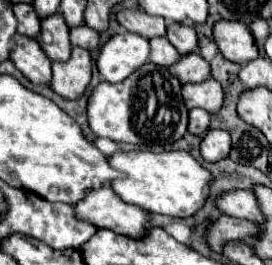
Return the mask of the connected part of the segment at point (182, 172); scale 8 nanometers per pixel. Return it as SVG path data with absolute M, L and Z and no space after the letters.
M132 150L132 152L118 152L108 160L110 166L122 170L128 176L110 184L124 202L142 206L144 210L154 214L166 214L174 218L194 216L208 200L208 186L214 180L214 176L184 150L158 152L158 154Z

